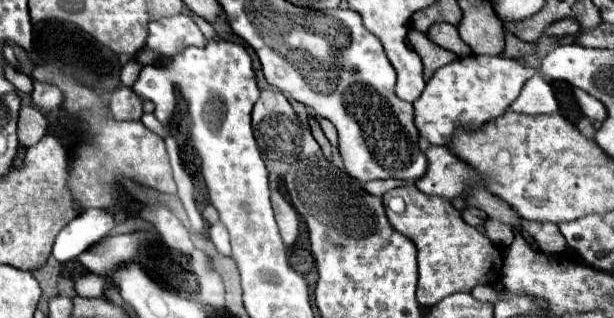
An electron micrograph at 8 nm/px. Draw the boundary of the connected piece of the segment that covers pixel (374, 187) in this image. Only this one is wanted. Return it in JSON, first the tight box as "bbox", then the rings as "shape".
{"bbox":[364,179,404,197],"shape":[[[376,179],[376,181],[364,183],[364,189],[366,189],[368,193],[372,193],[372,195],[382,197],[384,193],[388,193],[390,189],[400,187],[400,185],[404,185],[404,181],[396,181],[396,179]]]}

